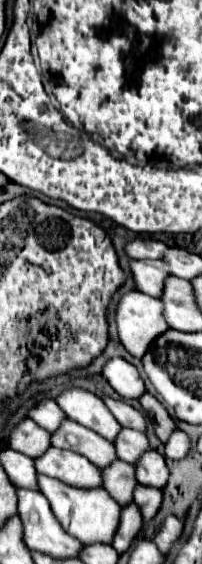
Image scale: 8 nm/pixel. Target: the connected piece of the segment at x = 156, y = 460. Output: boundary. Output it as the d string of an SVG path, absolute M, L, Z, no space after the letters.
M154 449L144 453L144 459L140 459L140 463L136 465L136 477L138 477L140 485L148 485L148 487L156 487L156 489L166 487L166 483L168 483L166 459Z

